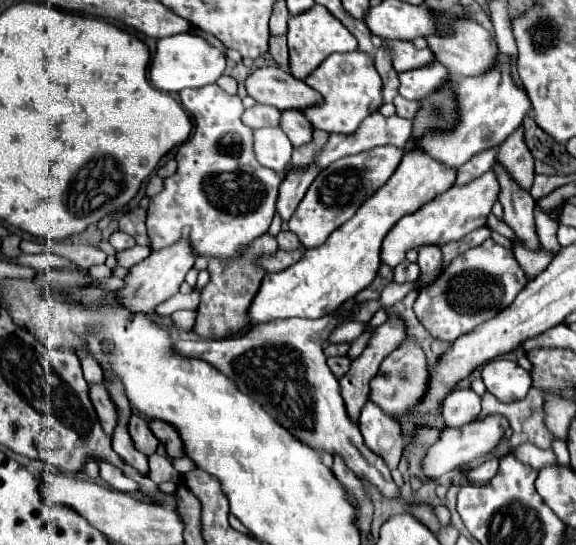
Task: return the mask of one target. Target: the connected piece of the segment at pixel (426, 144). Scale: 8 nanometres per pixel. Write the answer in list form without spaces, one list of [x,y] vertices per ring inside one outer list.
[[[499,54],[495,66],[491,66],[481,76],[461,78],[455,84],[455,92],[459,98],[459,112],[461,112],[459,126],[451,130],[447,136],[427,134],[427,138],[423,138],[421,142],[421,148],[427,150],[427,154],[433,154],[435,160],[441,160],[447,166],[459,168],[481,150],[499,146],[503,138],[511,134],[511,130],[519,128],[527,112],[531,110],[531,102],[527,94],[515,84],[511,66],[513,66],[513,58],[509,54]]]

